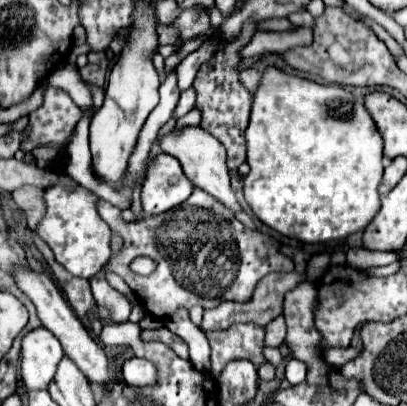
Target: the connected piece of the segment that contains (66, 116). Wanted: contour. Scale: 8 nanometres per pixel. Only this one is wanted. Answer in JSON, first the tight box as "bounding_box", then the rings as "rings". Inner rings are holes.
{"bounding_box":[21,86,83,150],"rings":[[[49,86],[43,94],[43,104],[29,114],[21,150],[33,150],[37,146],[65,146],[81,118],[83,110],[71,100],[71,96]]]}

